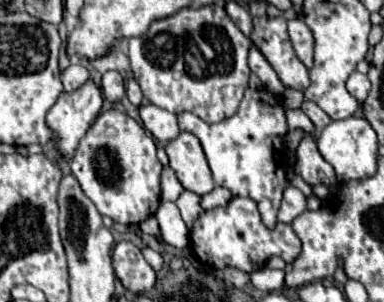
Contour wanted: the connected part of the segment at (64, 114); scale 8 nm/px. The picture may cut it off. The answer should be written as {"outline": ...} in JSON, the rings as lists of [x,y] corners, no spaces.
{"outline":[[[89,79],[73,93],[63,93],[47,113],[47,125],[57,137],[57,149],[65,159],[71,159],[79,139],[87,133],[103,105],[99,85]]]}

